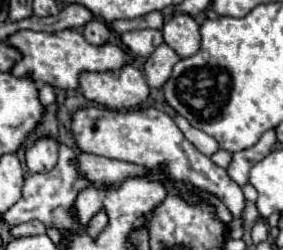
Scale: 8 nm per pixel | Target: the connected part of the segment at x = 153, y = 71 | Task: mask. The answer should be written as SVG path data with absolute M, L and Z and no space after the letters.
M161 43L145 61L145 79L149 87L163 87L163 83L171 77L173 65L181 57L165 43Z

